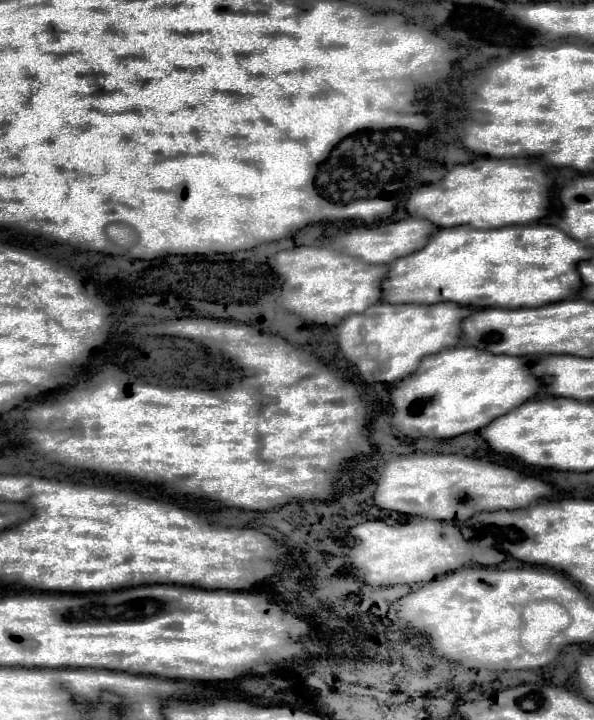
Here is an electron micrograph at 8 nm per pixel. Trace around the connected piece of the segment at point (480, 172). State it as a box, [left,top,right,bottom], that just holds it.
[405,158,553,228]

